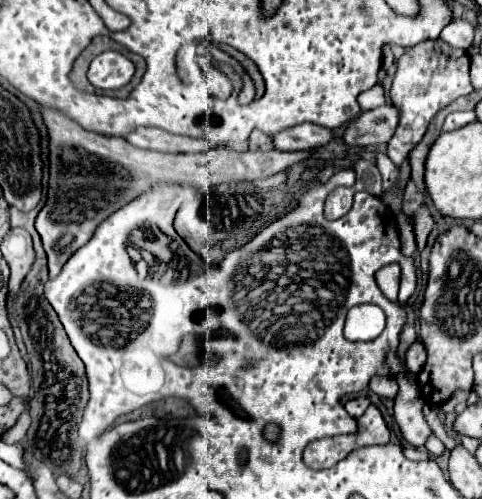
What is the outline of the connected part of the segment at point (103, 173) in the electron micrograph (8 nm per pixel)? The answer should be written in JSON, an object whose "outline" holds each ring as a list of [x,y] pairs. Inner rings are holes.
{"outline":[[[37,104],[49,132],[49,190],[35,228],[49,258],[49,276],[57,278],[65,262],[91,240],[95,228],[115,210],[131,202],[157,182],[179,182],[189,186],[209,186],[225,182],[255,180],[291,168],[311,152],[233,152],[227,148],[199,154],[161,154],[141,150],[119,136],[87,132],[69,116],[55,108]]]}

